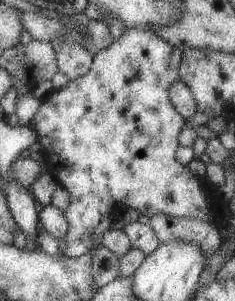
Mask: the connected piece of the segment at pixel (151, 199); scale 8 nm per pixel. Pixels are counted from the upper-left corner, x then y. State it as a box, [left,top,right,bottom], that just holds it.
[30,28,218,257]

